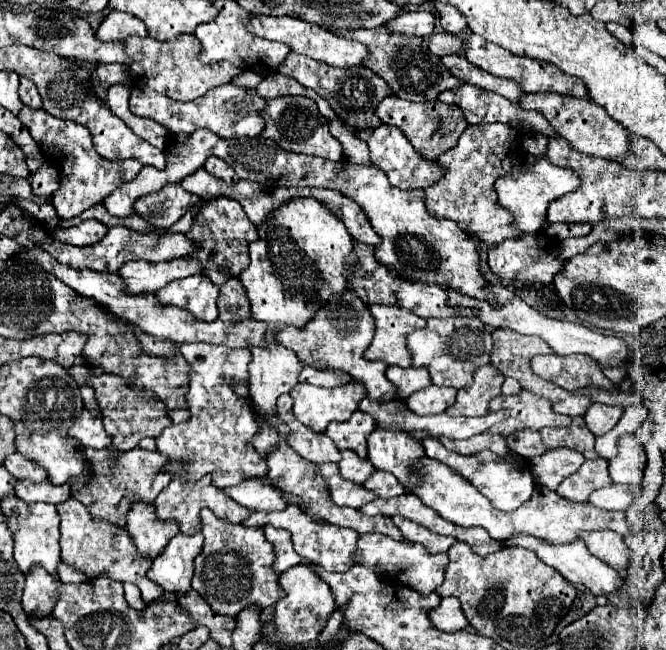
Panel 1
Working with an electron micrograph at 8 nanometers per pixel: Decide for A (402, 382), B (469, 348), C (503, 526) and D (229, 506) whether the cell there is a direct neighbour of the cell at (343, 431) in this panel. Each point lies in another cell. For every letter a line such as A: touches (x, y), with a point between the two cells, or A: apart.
A: apart
B: apart
C: apart
D: apart

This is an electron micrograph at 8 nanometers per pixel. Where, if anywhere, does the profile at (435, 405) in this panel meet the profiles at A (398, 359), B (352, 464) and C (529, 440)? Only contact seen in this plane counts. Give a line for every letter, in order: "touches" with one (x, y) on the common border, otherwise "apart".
A: apart
B: apart
C: apart

